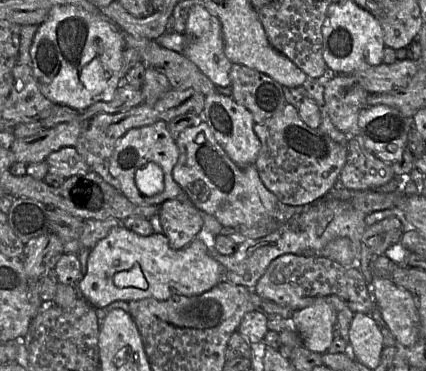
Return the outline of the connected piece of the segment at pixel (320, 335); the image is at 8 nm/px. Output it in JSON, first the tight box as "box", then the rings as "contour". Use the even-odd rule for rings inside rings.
{"box":[290,300,337,354],"contour":[[[325,300],[297,310],[290,319],[290,324],[303,338],[303,346],[313,352],[324,354],[333,341],[332,328],[337,321],[336,309]]]}

